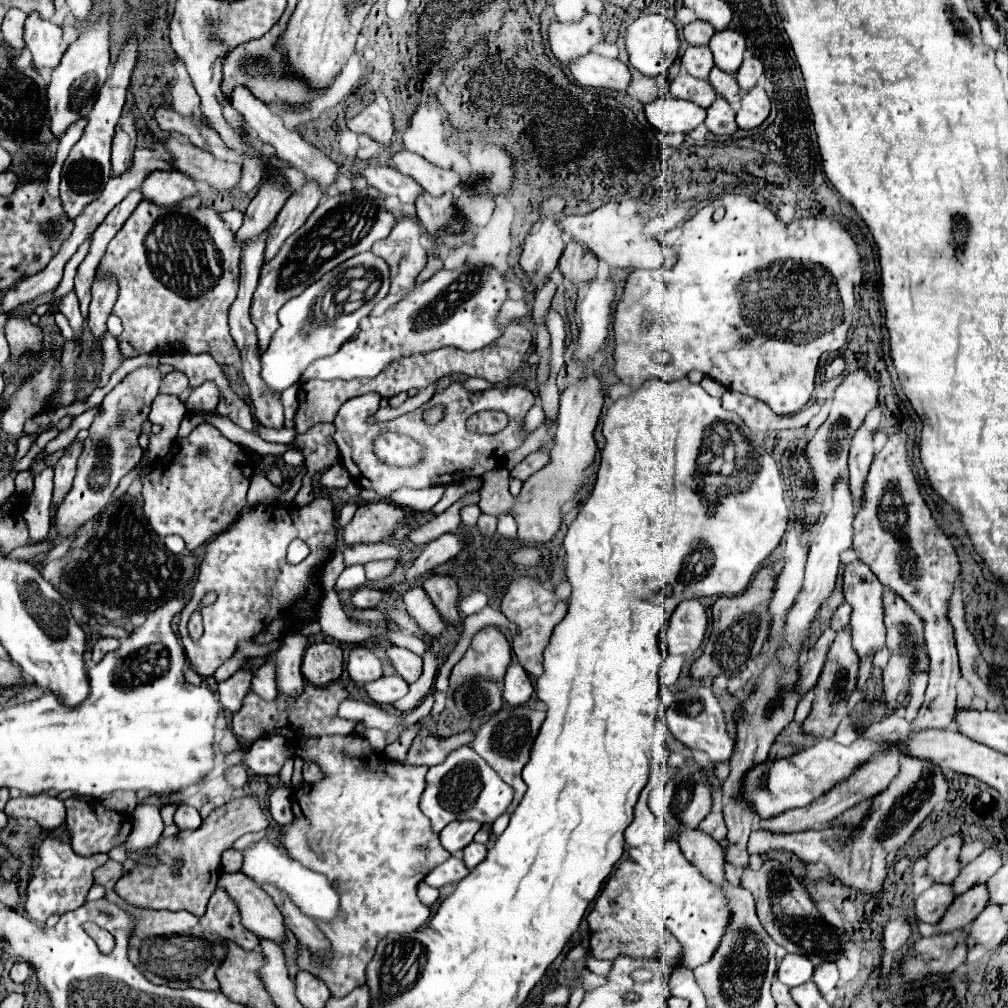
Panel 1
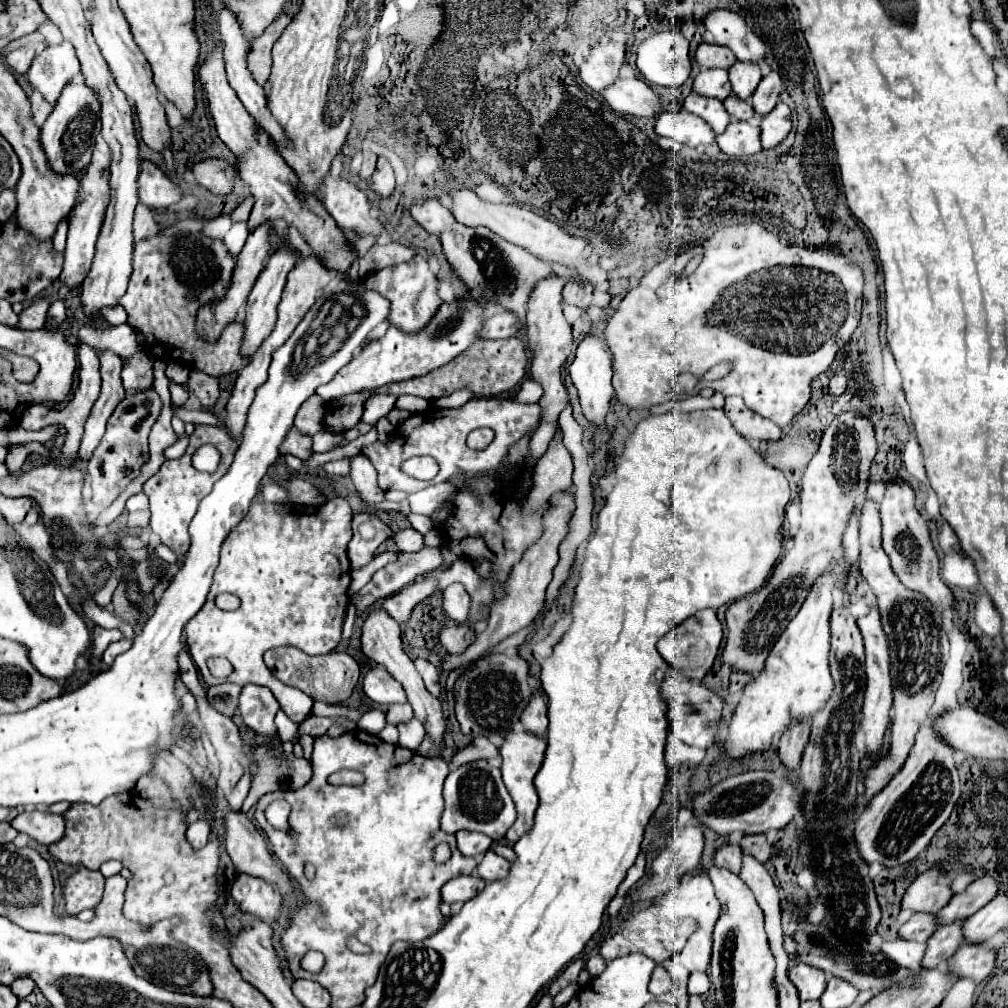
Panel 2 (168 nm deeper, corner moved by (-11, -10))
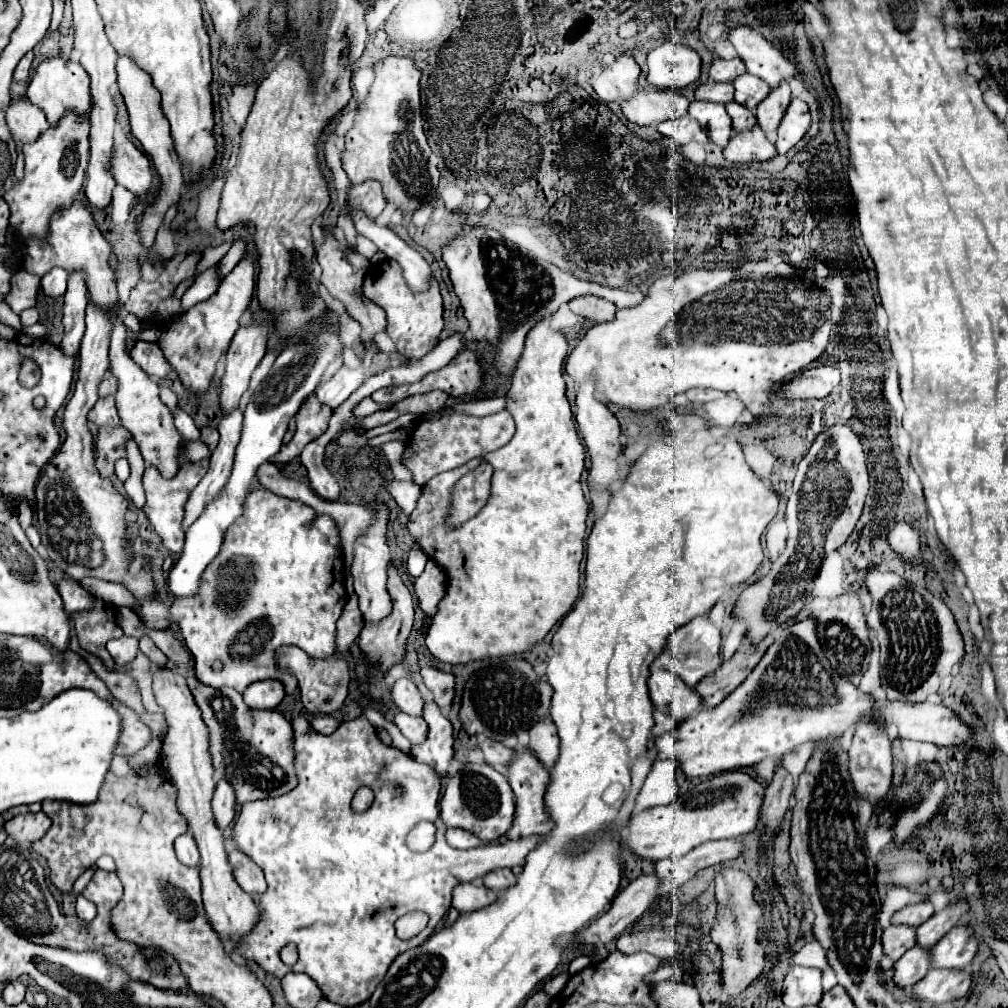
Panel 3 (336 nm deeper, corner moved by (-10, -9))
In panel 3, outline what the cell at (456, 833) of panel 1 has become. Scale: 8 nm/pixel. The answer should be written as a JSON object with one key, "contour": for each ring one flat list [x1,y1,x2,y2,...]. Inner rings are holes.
{"contour":[[447,829,445,839,455,849,475,849,481,845,481,841,473,833,463,831,463,829]]}

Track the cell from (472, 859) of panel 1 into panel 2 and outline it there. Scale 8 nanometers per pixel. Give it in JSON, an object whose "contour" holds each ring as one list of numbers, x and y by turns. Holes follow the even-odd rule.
{"contour":[[488,850,484,854,484,858,480,860,478,864,478,876,484,878,486,882,494,882,494,880,500,880,500,878,506,878,508,876,508,870,510,870,510,862,504,860,502,856,494,854,492,850]]}

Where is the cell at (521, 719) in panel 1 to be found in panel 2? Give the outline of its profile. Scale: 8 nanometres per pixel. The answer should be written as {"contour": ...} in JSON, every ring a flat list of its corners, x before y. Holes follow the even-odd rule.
{"contour":[[508,732,506,738,504,738,504,744,500,748,502,778,504,778,504,784,506,784,510,796,516,804,516,812,518,812,516,822,510,826,510,830,506,834,506,840,508,840,510,846,516,844,532,828,534,812,538,808,538,794,536,794,536,788,534,788,534,776,542,766,544,750,546,750,546,740,538,738,534,734,528,734,528,732]]}

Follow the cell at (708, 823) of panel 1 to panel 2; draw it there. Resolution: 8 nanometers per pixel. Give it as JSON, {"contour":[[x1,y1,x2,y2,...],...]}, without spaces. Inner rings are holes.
{"contour":[[728,844,722,846,718,850,718,854,714,856,714,864,720,868,728,868,734,874,740,874,740,866,742,866,742,852,736,844]]}

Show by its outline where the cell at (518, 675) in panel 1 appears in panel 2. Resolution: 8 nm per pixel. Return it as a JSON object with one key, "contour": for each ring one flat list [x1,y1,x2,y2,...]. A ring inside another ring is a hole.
{"contour":[[534,694,532,702,522,712,520,722,522,722,524,730,530,732,530,734,542,736,546,732,546,728,548,728,548,708,546,708,544,700,538,694]]}

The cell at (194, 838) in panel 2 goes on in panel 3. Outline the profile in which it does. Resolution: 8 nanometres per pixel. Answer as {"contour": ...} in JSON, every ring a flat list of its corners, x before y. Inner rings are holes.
{"contour":[[191,831,177,837,175,853,177,853,179,861,183,861,185,865,199,865,199,849,197,849,197,843,195,843,195,837,191,835]]}

